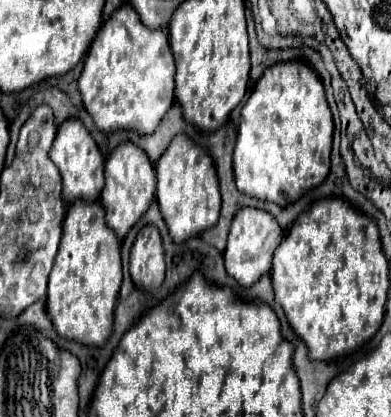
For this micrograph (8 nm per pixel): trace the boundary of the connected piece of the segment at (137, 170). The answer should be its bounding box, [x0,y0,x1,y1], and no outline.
[102,142,156,238]

